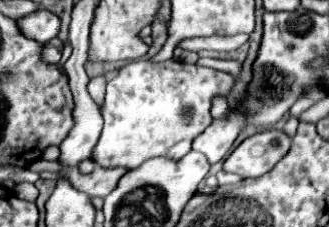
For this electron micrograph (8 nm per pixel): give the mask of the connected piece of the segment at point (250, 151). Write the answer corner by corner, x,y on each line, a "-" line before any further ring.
265,130
245,138
223,162
225,172
255,178
273,168
291,146
291,138
279,130

